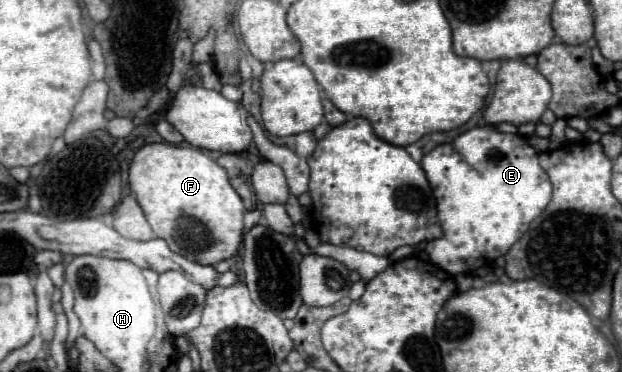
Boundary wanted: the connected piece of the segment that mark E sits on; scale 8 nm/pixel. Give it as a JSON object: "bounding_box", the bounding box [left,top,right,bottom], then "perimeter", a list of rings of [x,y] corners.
{"bounding_box":[421,126,551,274],"perimeter":[[[477,126],[463,132],[459,138],[433,148],[421,160],[429,184],[437,200],[437,216],[443,228],[443,238],[431,240],[425,246],[429,260],[449,274],[471,274],[477,268],[491,264],[527,232],[529,224],[547,208],[551,200],[551,182],[537,160],[535,148],[519,134],[503,134],[491,126]]]}

